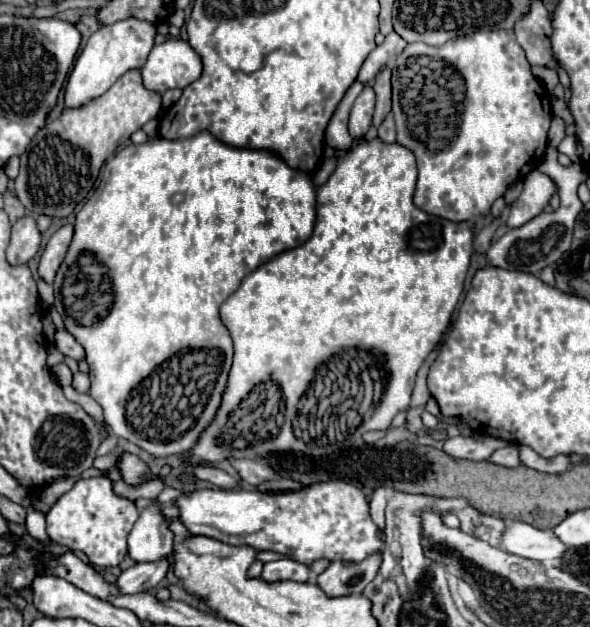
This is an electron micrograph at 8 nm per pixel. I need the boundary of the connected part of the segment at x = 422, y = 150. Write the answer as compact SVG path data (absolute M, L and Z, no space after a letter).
M481 31L481 33L451 39L449 43L441 47L429 47L425 43L411 43L403 49L403 53L395 61L391 85L393 85L393 117L395 117L395 127L397 127L397 143L413 151L417 159L419 175L417 175L417 189L413 195L413 203L429 215L437 215L437 217L443 217L455 223L469 221L475 217L489 217L491 205L499 197L503 197L509 185L521 179L527 173L527 169L531 171L531 165L535 169L537 165L533 163L533 157L543 157L547 149L547 133L551 125L551 101L549 101L545 87L531 75L531 65L525 59L525 49L517 43L513 31Z

